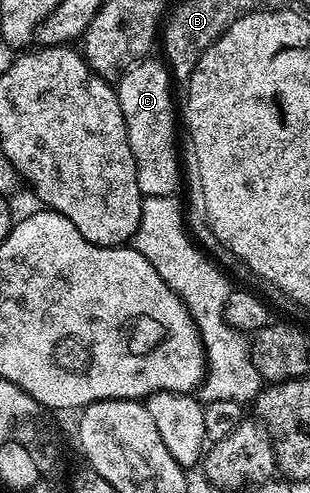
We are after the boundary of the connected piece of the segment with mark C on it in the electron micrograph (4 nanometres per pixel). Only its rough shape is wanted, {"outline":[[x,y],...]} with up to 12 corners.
{"outline":[[163,60],[136,62],[115,86],[138,187],[180,185],[172,85]]}

